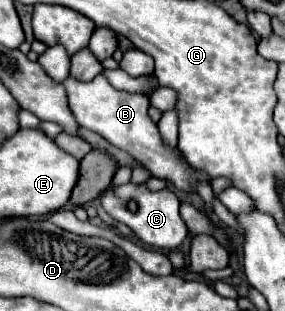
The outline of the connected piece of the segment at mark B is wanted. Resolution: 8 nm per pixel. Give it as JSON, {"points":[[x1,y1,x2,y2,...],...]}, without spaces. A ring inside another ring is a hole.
{"points":[[98,74,90,82,80,82,74,76,68,76,62,84,66,88,68,106,76,118,78,126,102,134,110,144,132,154,142,166,146,166,152,172,152,176,172,182,182,192,196,192,198,182,210,182,210,178,202,170,198,170,186,162,186,158,180,154,178,148,170,148,162,140,158,126,148,116,148,108,150,108,148,96,116,90,110,86,110,82,106,80,104,74],[90,88,100,90,102,94,94,94,94,92,90,92]]}

